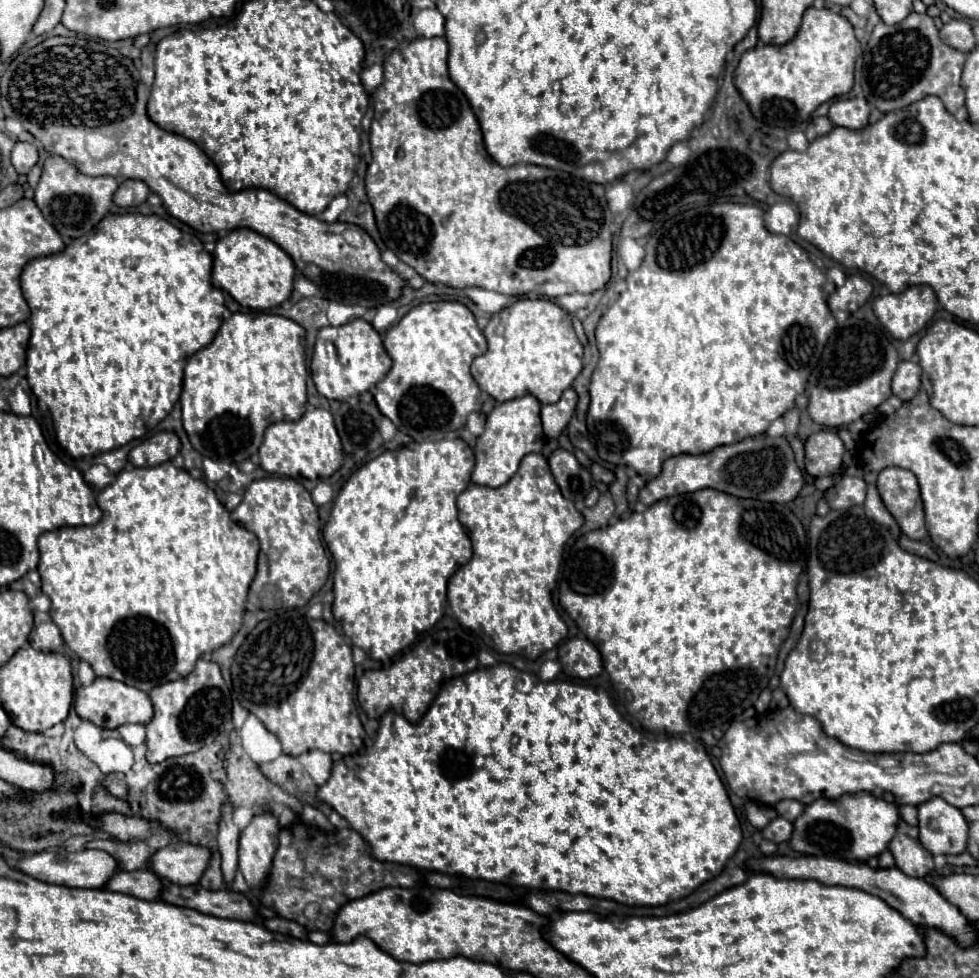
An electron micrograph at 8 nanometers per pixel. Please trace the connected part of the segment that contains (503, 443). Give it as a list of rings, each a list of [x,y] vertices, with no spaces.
[[[521,396],[515,400],[507,400],[497,404],[491,414],[487,416],[485,432],[477,438],[475,446],[475,468],[471,480],[481,486],[489,488],[499,488],[507,484],[513,474],[519,468],[519,462],[523,456],[531,452],[541,452],[545,446],[545,434],[541,428],[541,418],[539,418],[541,404],[535,396]]]

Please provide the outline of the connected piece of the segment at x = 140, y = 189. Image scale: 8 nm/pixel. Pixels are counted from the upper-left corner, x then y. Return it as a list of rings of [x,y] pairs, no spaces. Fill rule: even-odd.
[[[123,180],[119,190],[115,192],[115,204],[117,206],[139,206],[147,200],[149,188],[141,180]]]

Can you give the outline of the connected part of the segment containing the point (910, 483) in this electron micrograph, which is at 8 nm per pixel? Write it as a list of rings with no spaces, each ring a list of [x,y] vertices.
[[[885,468],[879,472],[877,488],[885,508],[901,526],[901,532],[913,540],[925,540],[925,512],[915,474],[903,468]]]

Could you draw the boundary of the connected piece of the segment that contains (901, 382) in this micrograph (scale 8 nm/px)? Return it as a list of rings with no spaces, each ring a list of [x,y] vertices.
[[[901,362],[893,376],[893,394],[903,402],[915,398],[921,388],[921,366],[917,362]]]

